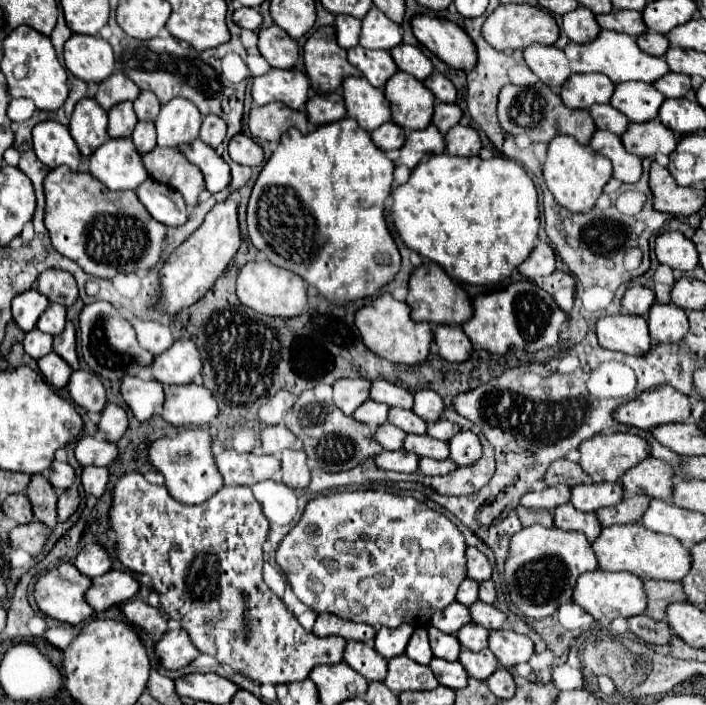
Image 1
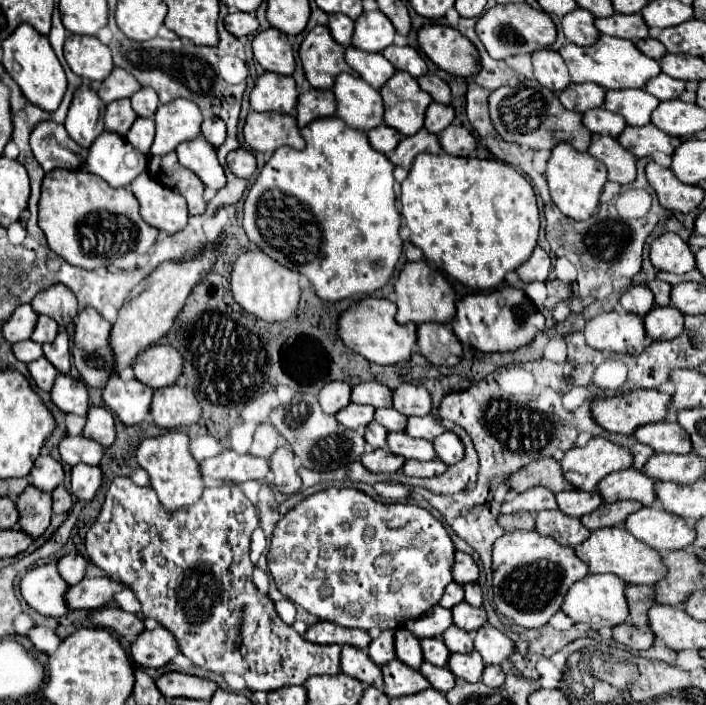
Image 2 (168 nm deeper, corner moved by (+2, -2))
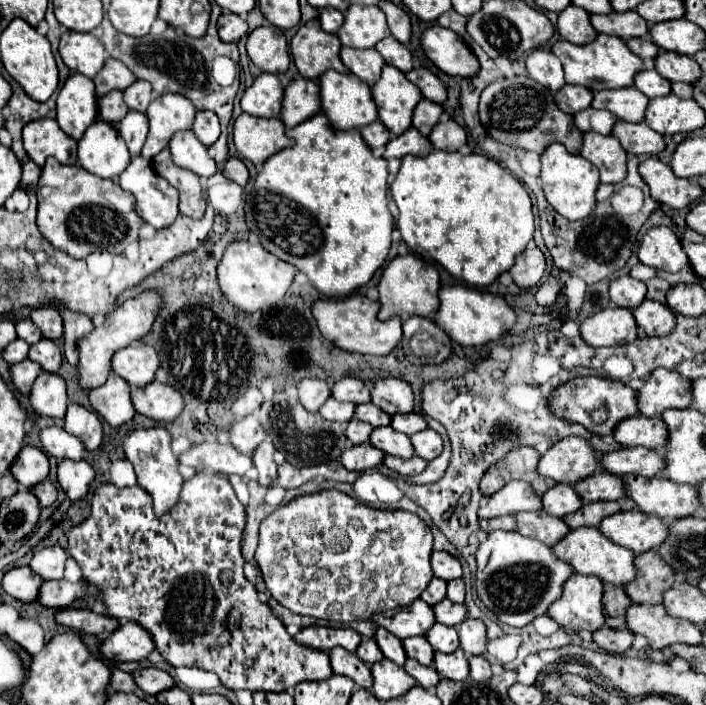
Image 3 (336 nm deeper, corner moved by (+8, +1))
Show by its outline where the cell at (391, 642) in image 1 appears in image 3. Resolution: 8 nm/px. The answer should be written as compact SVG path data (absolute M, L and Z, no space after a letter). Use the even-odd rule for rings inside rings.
M369 638L369 640L365 640L365 642L359 644L357 656L359 656L365 664L375 664L375 662L379 662L379 660L383 658L383 656L381 656L381 650L377 648L377 642L375 642L373 638Z

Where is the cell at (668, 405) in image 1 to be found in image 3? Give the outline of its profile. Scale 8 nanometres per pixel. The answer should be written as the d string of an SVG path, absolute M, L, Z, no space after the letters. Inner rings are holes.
M587 376L587 378L575 378L563 386L559 386L553 396L549 398L551 410L565 420L583 424L587 430L607 436L613 434L615 424L619 424L625 418L637 416L637 390L633 390L629 384L623 384L619 380L605 380L597 376ZM565 412L565 414L563 414Z

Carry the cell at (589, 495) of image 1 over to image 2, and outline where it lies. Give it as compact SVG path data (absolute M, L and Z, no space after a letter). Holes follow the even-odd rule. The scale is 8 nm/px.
M561 491L557 493L557 505L559 505L559 511L563 511L565 515L571 515L571 517L583 517L591 511L595 511L599 505L601 505L601 495L597 491L593 493L583 493L583 491Z

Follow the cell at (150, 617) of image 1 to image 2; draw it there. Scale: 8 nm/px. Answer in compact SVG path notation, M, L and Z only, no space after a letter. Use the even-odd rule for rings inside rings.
M103 607L103 609L91 611L89 617L87 617L87 621L93 623L93 625L97 625L97 627L115 631L117 635L121 635L129 643L135 639L135 635L139 631L145 629L141 617L137 617L133 613L125 613L125 611L117 609L117 607Z

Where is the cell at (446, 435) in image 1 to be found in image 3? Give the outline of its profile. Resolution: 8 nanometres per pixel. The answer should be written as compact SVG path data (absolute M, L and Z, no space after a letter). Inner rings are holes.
M409 412L409 414L395 414L393 420L391 420L391 428L397 430L397 432L403 432L407 436L415 434L415 432L421 432L427 428L427 422L423 418L423 414L417 414L417 412Z

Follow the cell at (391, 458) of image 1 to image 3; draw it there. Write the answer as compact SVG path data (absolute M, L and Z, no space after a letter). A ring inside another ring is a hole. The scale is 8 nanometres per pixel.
M359 444L353 446L351 450L347 448L341 456L341 462L347 470L357 470L357 472L365 472L371 468L377 468L385 458L385 452L381 452L379 448L373 448L371 444Z

